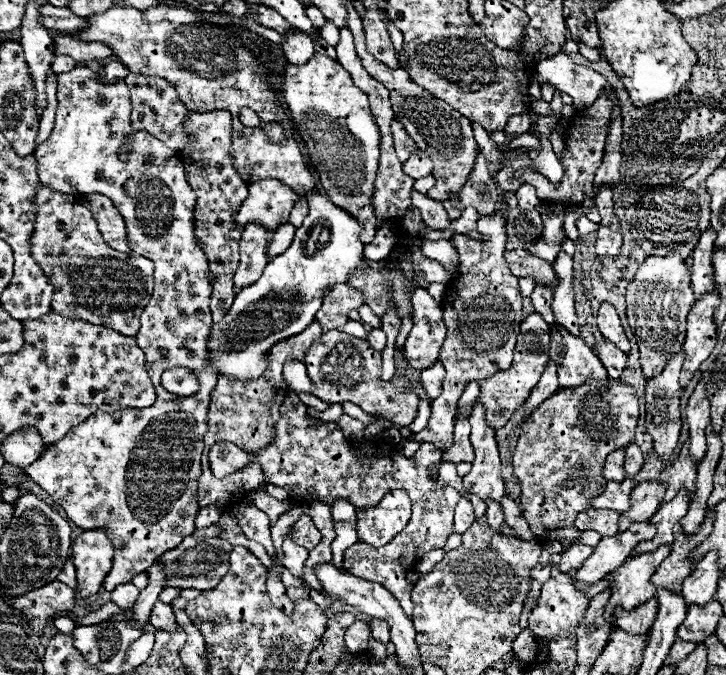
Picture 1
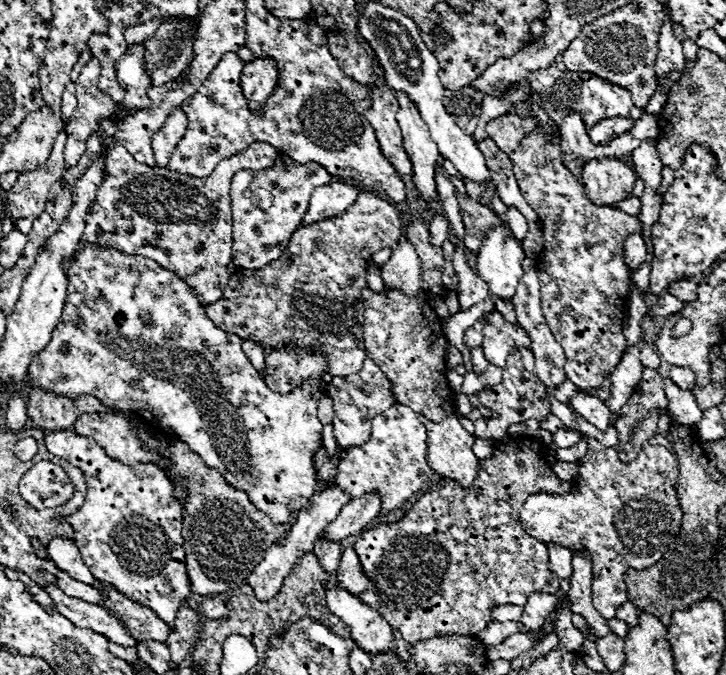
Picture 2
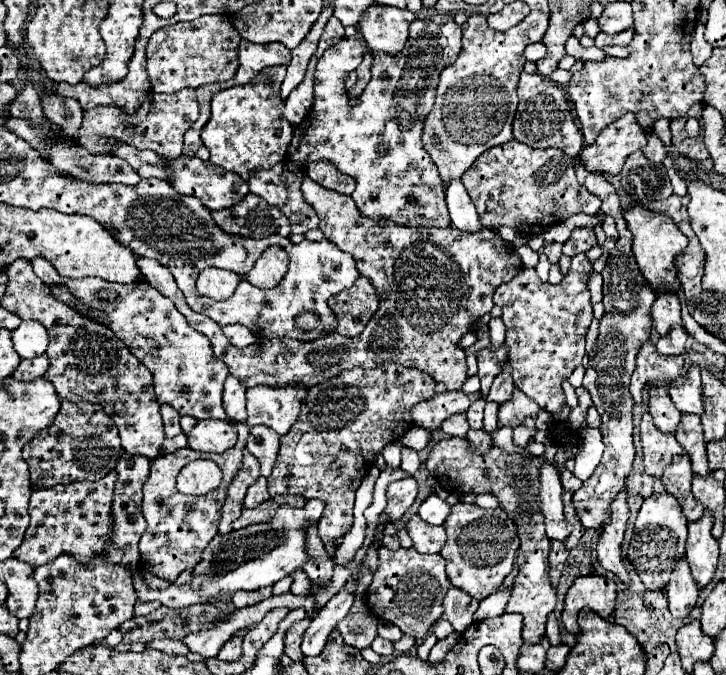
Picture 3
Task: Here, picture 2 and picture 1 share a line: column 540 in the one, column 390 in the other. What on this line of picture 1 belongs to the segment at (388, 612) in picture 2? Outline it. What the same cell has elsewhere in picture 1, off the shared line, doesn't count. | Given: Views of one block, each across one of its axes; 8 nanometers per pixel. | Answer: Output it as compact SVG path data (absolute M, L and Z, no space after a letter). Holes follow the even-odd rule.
M288 392L280 406L280 420L276 424L274 442L260 454L256 454L264 468L266 484L284 488L290 494L292 502L332 504L334 498L342 496L348 498L356 508L376 506L388 492L406 490L412 500L412 518L408 522L408 532L400 532L400 536L396 536L384 548L372 548L370 544L356 542L344 552L344 568L356 578L378 582L388 588L400 602L406 616L412 616L414 606L410 592L414 586L406 580L406 574L420 562L426 552L444 548L448 536L452 534L454 508L460 502L456 488L438 490L436 480L428 476L428 466L440 462L442 450L434 444L422 444L416 456L406 458L398 454L390 444L380 440L378 444L372 444L376 460L366 466L366 460L362 456L356 456L350 440L344 438L334 422L308 426L306 416L306 408L298 400L296 392Z

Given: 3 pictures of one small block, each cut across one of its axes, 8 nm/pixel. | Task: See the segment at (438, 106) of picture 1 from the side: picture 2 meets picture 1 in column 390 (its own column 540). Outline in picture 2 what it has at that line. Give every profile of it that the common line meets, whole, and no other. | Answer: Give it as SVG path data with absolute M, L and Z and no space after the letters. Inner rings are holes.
M548 66L548 68L532 72L532 76L528 80L530 80L532 90L538 92L544 112L556 124L560 124L568 112L580 112L584 126L592 128L598 120L626 116L630 112L630 108L634 106L630 94L624 88L614 90L614 86L610 82L606 82L594 74L588 74L588 72L560 72L556 66Z

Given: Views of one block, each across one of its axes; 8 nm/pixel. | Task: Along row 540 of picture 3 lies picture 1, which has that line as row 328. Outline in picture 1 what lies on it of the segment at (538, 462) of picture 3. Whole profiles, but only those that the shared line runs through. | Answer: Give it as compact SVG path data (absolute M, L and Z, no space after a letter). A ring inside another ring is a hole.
M530 314L520 324L520 336L518 336L518 344L514 350L514 362L512 362L510 370L500 372L498 376L490 378L490 382L480 382L480 394L476 400L484 406L486 424L490 428L494 428L494 430L502 428L510 420L514 410L526 402L526 398L530 396L532 388L538 384L538 380L546 368L548 352L550 352L550 324L546 324L540 314Z

